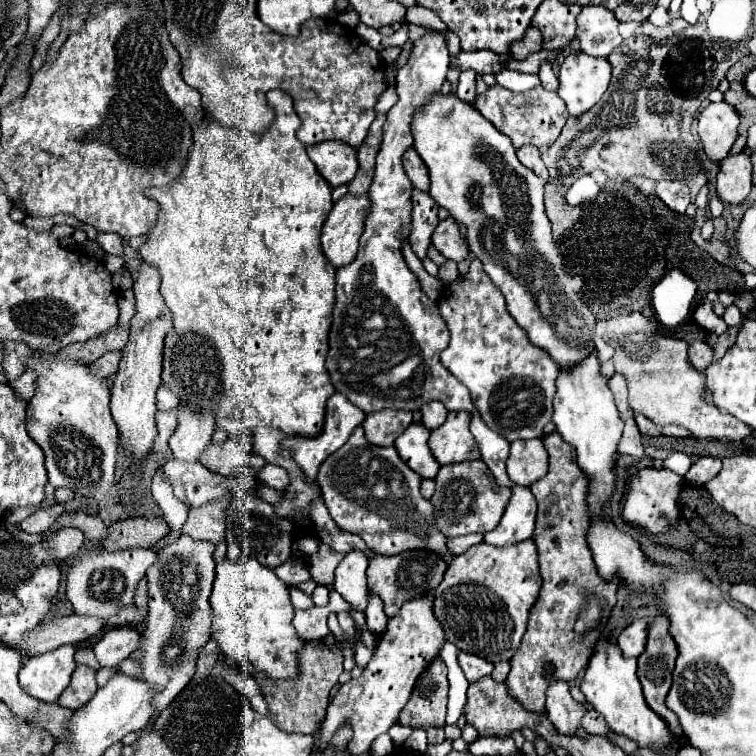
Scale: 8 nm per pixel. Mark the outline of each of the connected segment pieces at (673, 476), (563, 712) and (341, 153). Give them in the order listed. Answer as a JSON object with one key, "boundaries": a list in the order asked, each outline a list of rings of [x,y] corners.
{"boundaries":[[[[654,468],[640,470],[638,474],[634,474],[630,478],[630,490],[628,490],[626,502],[622,506],[622,518],[628,524],[646,530],[652,536],[666,534],[676,522],[680,522],[680,512],[678,512],[676,500],[680,496],[682,482],[684,482],[684,478],[670,470],[654,470]]],[[[558,680],[546,690],[546,714],[560,734],[572,736],[580,728],[580,720],[586,710],[570,696],[568,684]]],[[[336,140],[308,146],[308,156],[332,188],[348,184],[358,170],[356,150]]]]}

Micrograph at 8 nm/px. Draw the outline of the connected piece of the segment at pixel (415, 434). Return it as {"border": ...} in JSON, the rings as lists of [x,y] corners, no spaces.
{"border":[[[412,422],[394,442],[400,458],[420,476],[420,478],[434,478],[440,470],[440,464],[432,456],[428,448],[430,430],[422,422]]]}

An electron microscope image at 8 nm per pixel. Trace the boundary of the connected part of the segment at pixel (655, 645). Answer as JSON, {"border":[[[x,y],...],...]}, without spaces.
{"border":[[[658,614],[650,620],[650,630],[648,630],[648,636],[646,636],[646,650],[642,652],[642,656],[638,656],[638,676],[640,676],[640,684],[644,688],[644,698],[646,698],[648,706],[670,724],[670,728],[674,730],[674,734],[678,738],[682,738],[678,718],[664,704],[664,698],[666,698],[666,694],[670,690],[670,684],[672,684],[672,672],[674,672],[676,658],[678,658],[678,646],[674,642],[674,638],[670,636],[670,626],[666,622],[666,616]]]}

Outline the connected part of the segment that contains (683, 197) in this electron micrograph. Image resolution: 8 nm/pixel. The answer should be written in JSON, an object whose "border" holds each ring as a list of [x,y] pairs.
{"border":[[[660,180],[656,184],[656,196],[674,212],[684,214],[686,206],[690,204],[690,188],[684,182],[674,180]]]}

